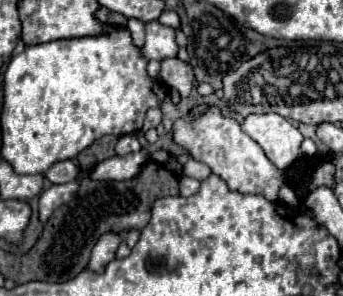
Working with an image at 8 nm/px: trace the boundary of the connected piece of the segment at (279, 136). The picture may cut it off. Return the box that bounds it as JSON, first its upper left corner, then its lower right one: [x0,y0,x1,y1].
[242,114,300,170]

